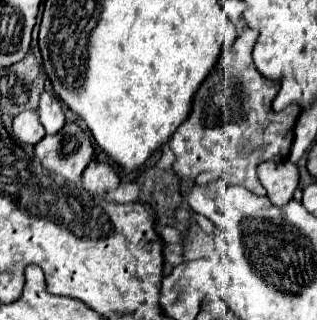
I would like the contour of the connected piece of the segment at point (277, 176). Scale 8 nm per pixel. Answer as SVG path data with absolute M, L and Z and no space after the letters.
M266 161L258 167L258 179L268 191L270 201L282 207L292 199L294 191L298 189L298 167L290 161Z

